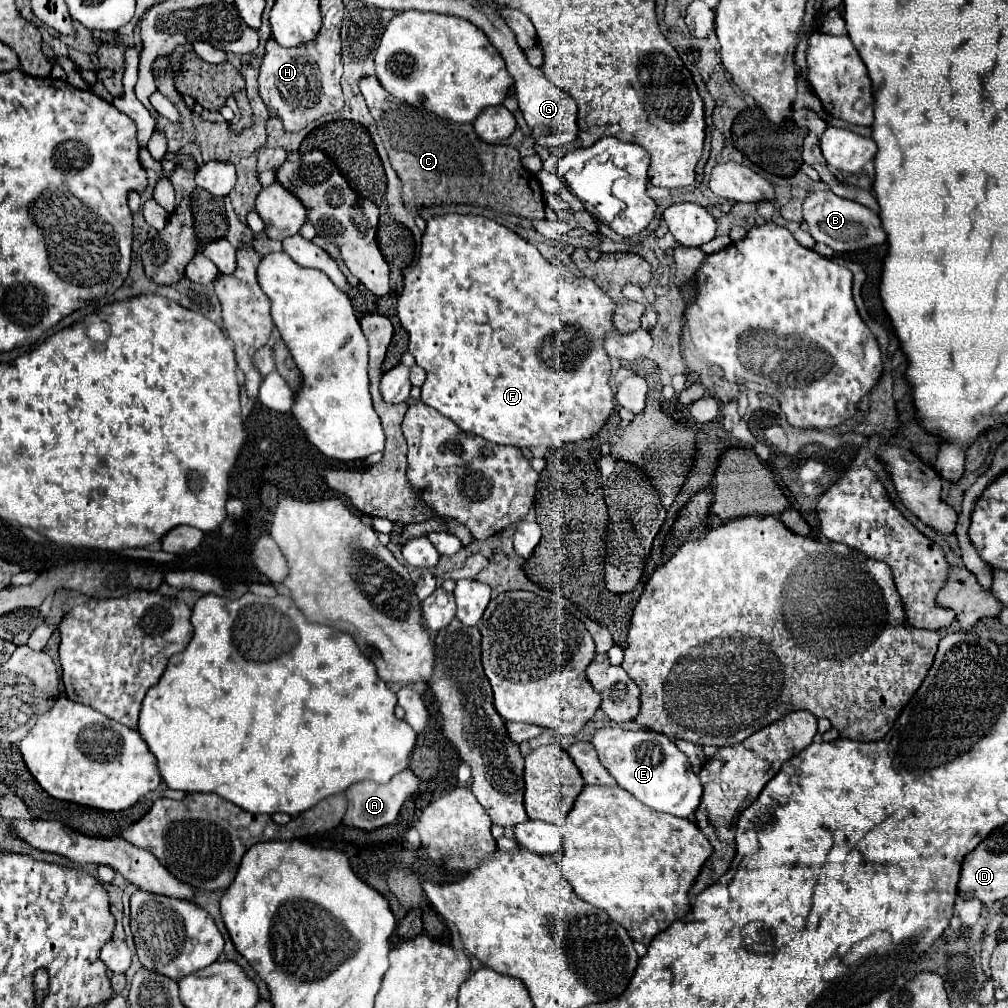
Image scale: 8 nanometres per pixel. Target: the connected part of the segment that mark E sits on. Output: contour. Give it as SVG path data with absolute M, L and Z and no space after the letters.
M602 728L594 734L592 744L604 768L616 778L618 786L628 790L634 798L646 806L674 814L680 818L690 818L702 796L700 778L694 774L688 758L676 748L676 744L652 730L622 730L622 728Z

